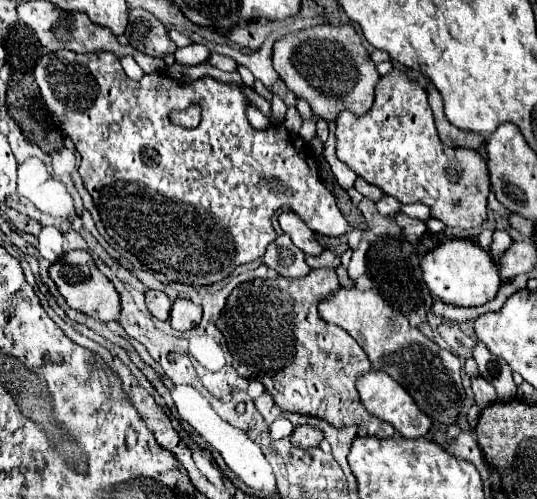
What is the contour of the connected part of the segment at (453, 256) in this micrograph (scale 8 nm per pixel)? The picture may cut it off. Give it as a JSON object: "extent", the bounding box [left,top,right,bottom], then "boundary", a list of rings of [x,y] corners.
{"extent":[419,240,501,306],"boundary":[[[445,240],[433,250],[429,250],[421,260],[419,260],[423,280],[433,296],[433,300],[441,300],[451,306],[479,306],[495,298],[501,280],[499,272],[491,260],[491,256],[481,250],[475,242],[471,240]]]}

